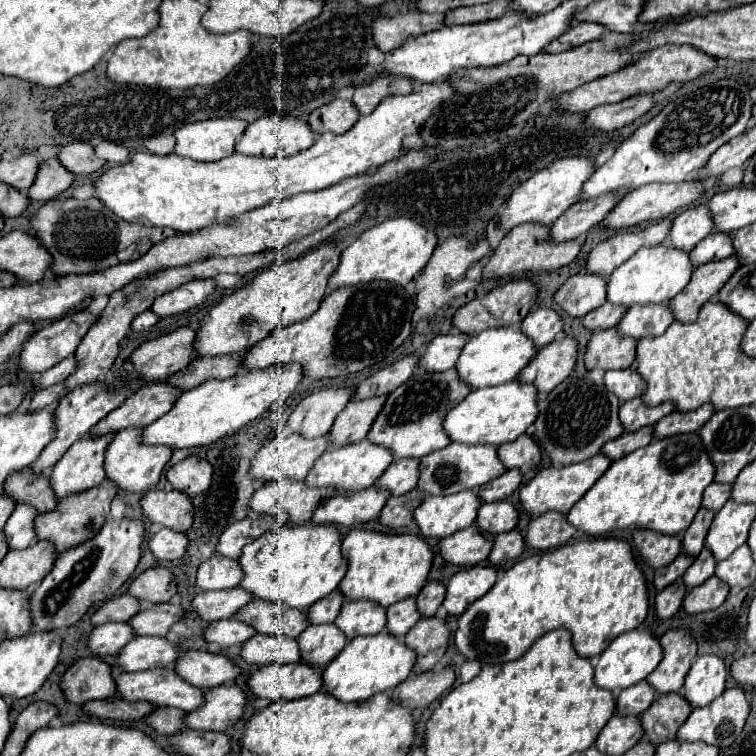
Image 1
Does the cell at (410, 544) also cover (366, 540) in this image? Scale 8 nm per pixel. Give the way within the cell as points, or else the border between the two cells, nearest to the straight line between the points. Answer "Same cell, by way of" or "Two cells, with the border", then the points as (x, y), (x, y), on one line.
Same cell, by way of (388, 546)

